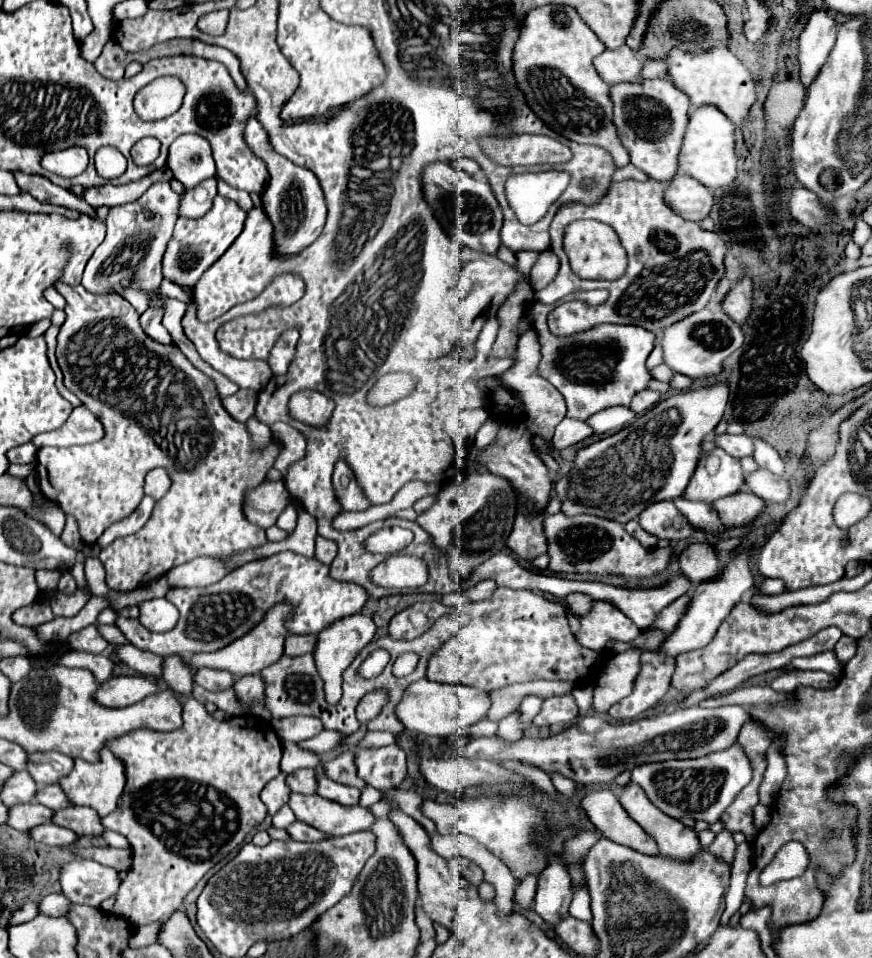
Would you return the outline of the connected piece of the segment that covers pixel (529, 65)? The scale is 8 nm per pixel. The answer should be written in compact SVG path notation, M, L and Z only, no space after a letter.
M533 9L525 17L525 25L521 27L521 35L513 53L517 85L525 93L529 107L539 119L551 125L553 131L575 143L591 143L607 149L613 155L615 165L623 167L615 171L613 181L645 181L649 177L629 163L629 153L613 129L613 103L609 99L609 85L593 67L593 59L605 49L607 47L603 41L589 29L575 9Z

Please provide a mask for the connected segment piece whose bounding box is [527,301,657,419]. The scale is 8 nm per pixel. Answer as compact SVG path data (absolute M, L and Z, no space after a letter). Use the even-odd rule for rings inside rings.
M535 301L527 315L531 315L533 329L537 331L537 337L541 343L543 359L539 363L539 375L545 377L557 391L561 391L561 395L567 401L567 415L569 417L587 419L593 413L607 409L611 405L629 405L629 401L635 393L639 393L641 389L647 389L651 375L645 369L645 361L647 361L649 353L653 351L655 339L657 339L651 331L635 327L635 325L599 325L599 327L589 329L585 333L579 333L575 337L555 337L547 329L547 315L553 307L555 305L543 305L543 303Z

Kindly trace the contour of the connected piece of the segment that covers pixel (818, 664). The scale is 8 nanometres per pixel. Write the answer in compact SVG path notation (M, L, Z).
M823 651L819 655L811 655L811 657L797 657L791 661L791 667L795 667L795 669L819 669L819 671L825 671L833 677L839 677L841 669L843 669L843 665L837 661L835 651Z

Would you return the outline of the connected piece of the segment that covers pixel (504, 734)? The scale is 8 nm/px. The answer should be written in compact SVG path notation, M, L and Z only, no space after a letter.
M519 711L507 715L507 717L503 717L503 719L499 721L497 737L505 739L505 741L517 741L517 739L523 737L523 725L521 725L521 721L519 721Z

